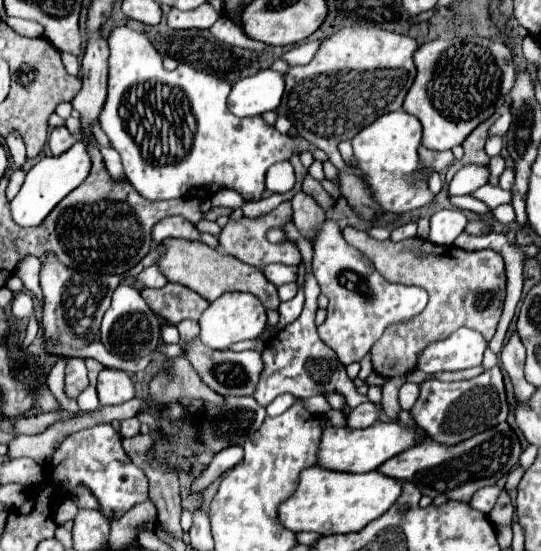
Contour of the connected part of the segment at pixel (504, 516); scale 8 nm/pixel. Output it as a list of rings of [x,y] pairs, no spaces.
[[[502,491],[498,503],[494,505],[494,511],[488,517],[496,527],[512,527],[512,515],[514,515],[514,507],[512,507],[510,495]]]

